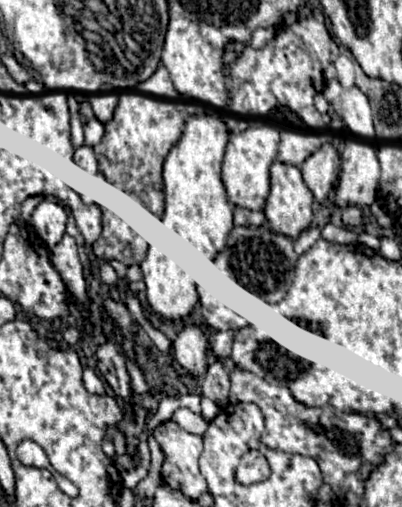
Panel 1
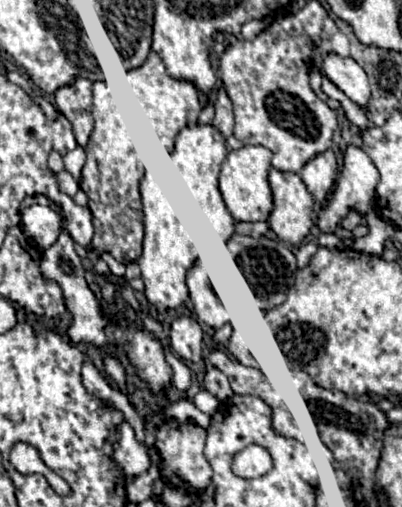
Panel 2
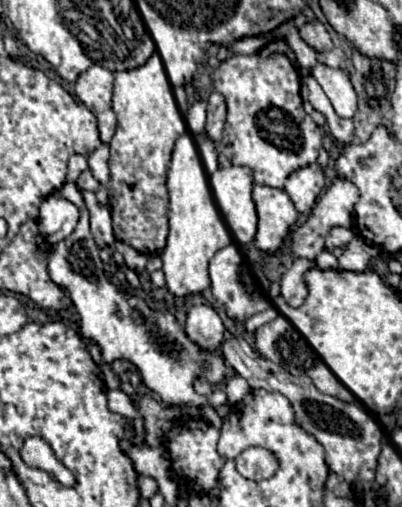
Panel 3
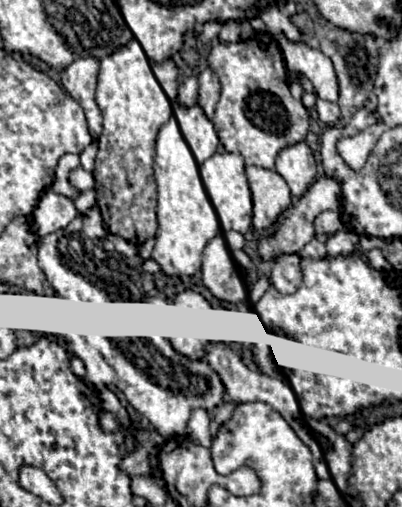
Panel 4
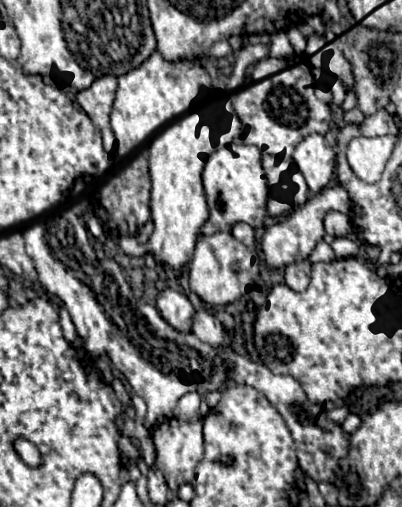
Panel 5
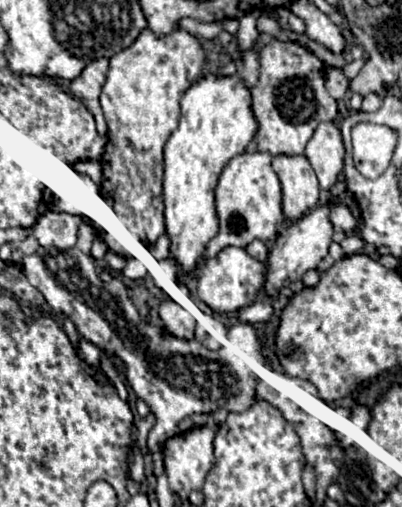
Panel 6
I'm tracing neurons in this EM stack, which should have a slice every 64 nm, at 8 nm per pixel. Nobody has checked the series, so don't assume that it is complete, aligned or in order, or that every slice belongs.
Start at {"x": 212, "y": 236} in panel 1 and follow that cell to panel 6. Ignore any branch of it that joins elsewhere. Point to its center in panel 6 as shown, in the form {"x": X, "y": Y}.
{"x": 217, "y": 125}

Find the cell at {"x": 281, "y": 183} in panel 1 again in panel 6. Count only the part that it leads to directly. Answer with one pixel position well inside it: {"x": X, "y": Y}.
{"x": 297, "y": 179}

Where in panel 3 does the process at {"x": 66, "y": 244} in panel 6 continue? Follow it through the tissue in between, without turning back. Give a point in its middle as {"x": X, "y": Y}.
{"x": 58, "y": 217}

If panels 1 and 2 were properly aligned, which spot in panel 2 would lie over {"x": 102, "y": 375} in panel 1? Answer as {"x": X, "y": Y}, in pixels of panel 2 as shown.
{"x": 101, "y": 375}

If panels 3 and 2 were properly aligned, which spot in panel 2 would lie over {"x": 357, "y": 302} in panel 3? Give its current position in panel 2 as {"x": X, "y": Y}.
{"x": 369, "y": 284}

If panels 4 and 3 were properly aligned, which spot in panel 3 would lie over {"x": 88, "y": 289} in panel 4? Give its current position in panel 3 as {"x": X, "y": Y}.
{"x": 96, "y": 297}

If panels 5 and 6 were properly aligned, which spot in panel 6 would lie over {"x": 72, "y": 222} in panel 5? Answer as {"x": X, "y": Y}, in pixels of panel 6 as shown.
{"x": 77, "y": 254}

